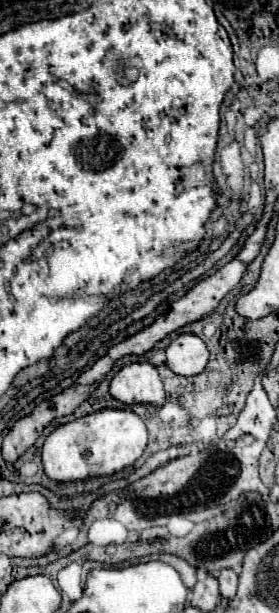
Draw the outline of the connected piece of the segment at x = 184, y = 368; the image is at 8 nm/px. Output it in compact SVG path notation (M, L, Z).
M181 334L169 344L165 354L167 366L179 376L195 376L203 372L209 362L209 350L195 334Z

